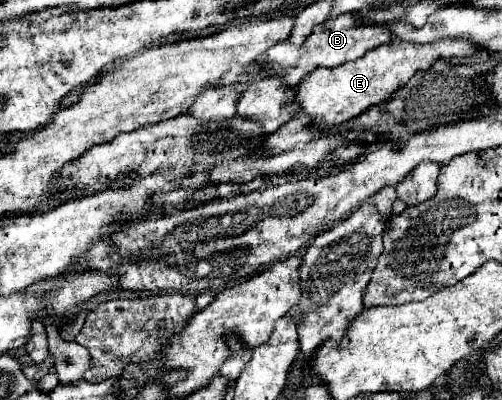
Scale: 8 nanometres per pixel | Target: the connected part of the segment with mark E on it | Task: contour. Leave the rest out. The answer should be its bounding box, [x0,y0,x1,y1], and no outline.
[294,40,476,130]

